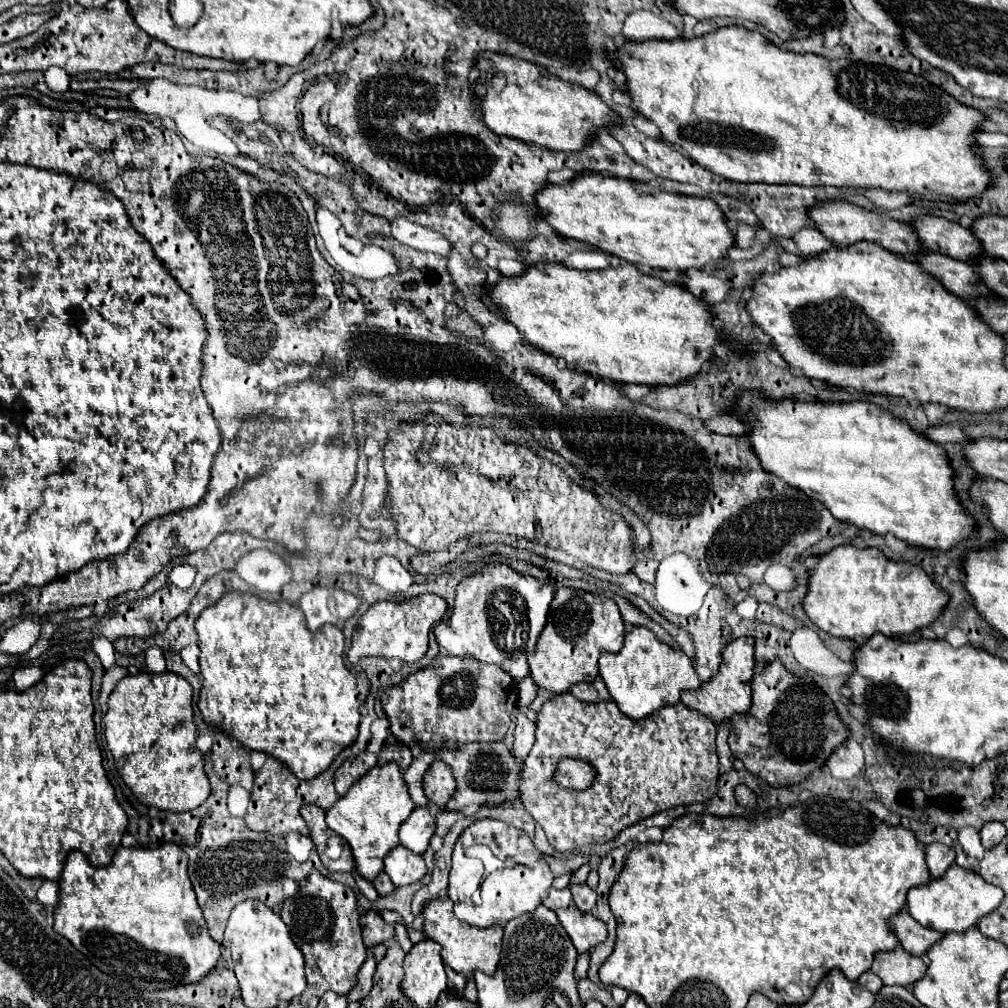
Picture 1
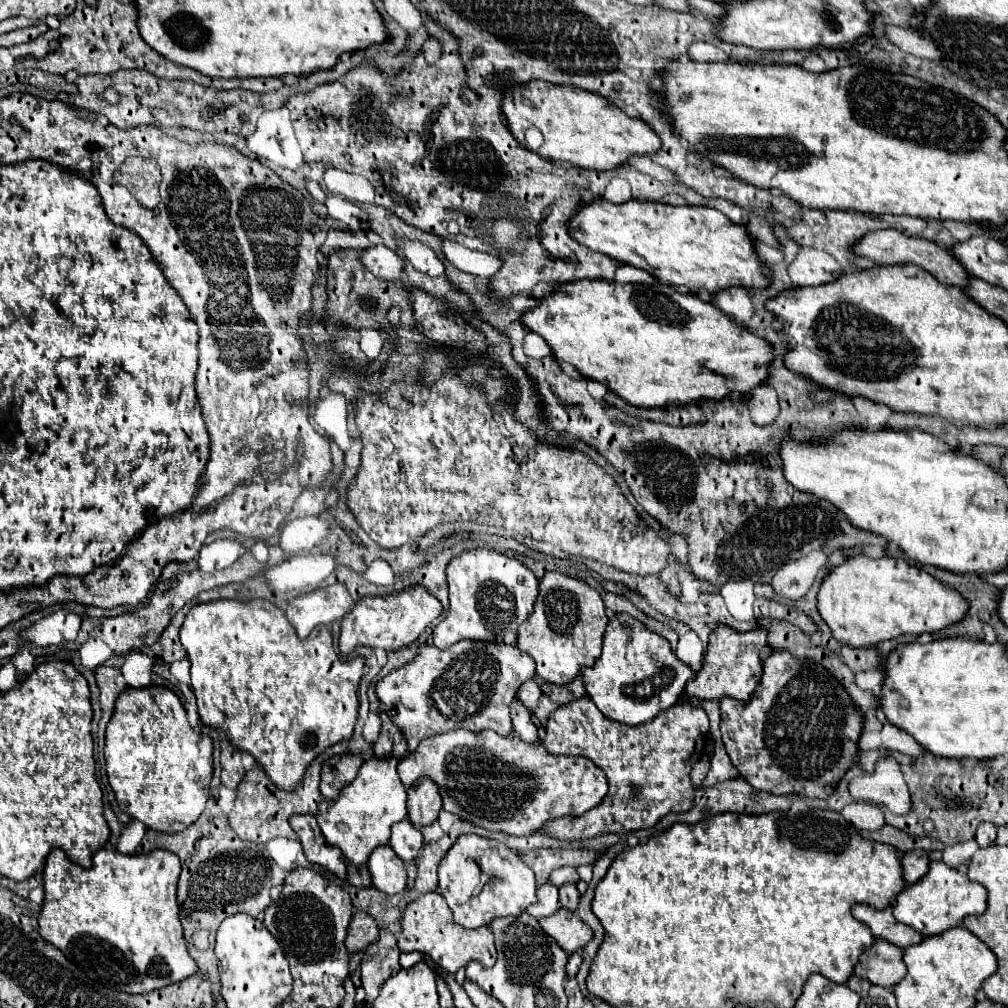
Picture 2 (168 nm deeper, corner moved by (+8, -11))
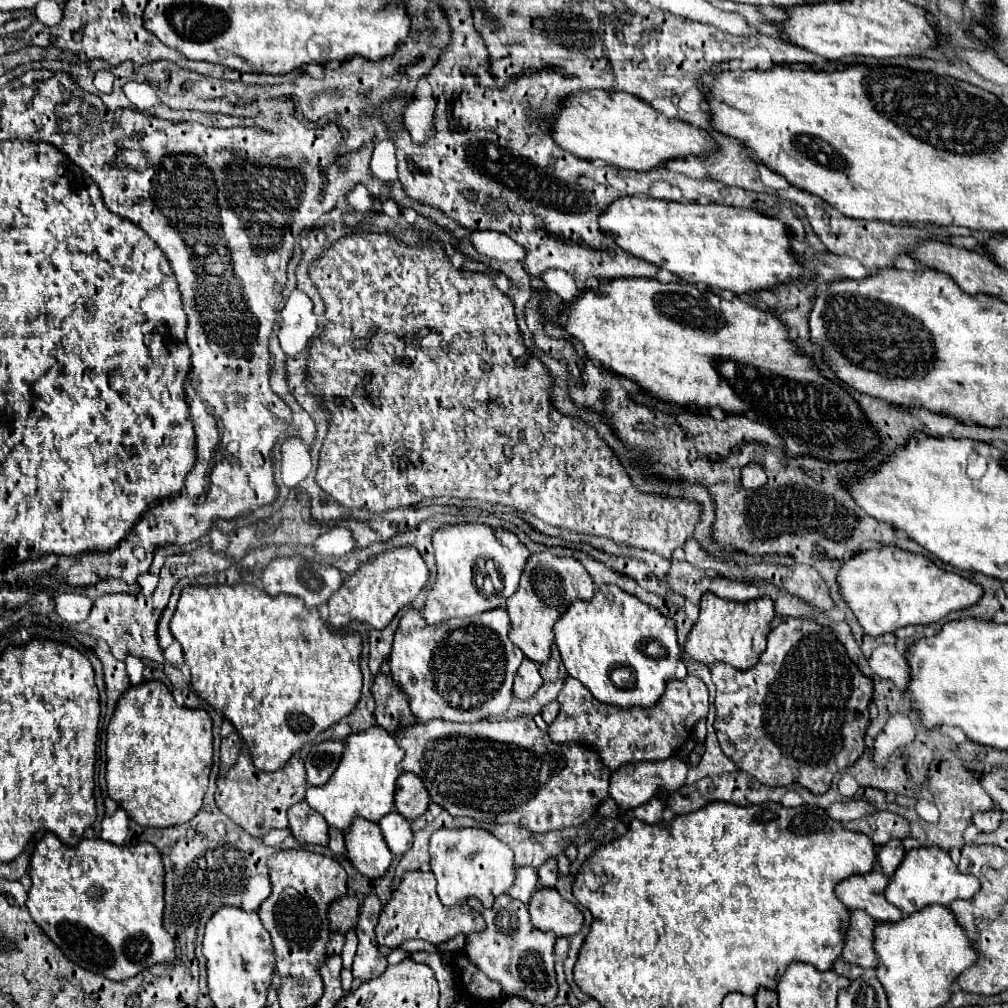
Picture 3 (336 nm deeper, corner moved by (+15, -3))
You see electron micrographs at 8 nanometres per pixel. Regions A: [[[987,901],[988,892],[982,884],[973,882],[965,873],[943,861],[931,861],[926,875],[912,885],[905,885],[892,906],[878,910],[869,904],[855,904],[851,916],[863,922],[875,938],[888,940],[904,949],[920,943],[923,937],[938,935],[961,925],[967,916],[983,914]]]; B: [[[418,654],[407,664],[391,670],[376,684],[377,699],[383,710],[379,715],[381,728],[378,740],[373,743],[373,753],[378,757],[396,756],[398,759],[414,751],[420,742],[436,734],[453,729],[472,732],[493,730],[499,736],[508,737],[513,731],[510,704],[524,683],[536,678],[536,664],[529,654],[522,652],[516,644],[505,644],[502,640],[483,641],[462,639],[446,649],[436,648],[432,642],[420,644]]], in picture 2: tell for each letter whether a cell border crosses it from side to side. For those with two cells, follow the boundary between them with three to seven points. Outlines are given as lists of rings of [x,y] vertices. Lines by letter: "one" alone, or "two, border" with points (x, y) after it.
A: two, border (892, 906), (893, 916), (904, 924), (913, 927), (922, 937)
B: two, border (382, 711), (387, 714), (403, 734), (409, 750)

